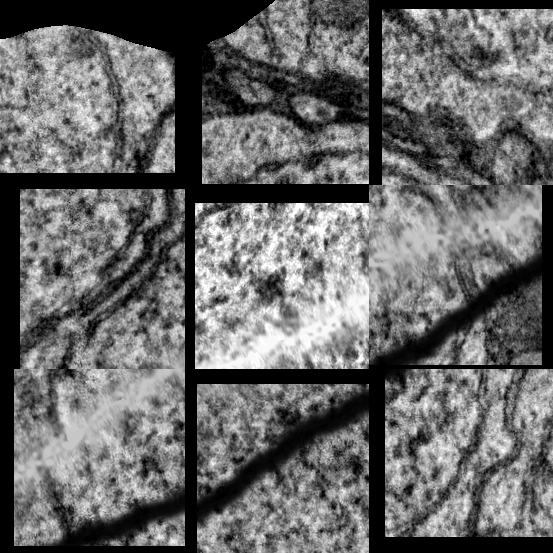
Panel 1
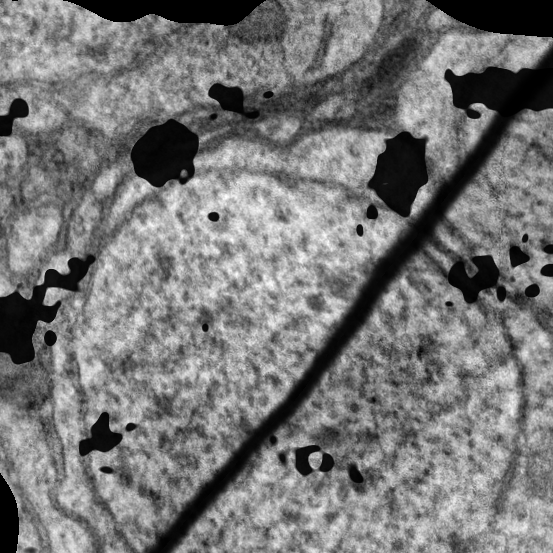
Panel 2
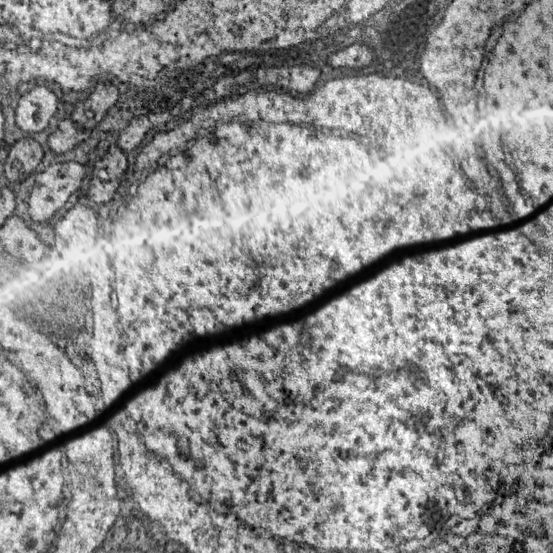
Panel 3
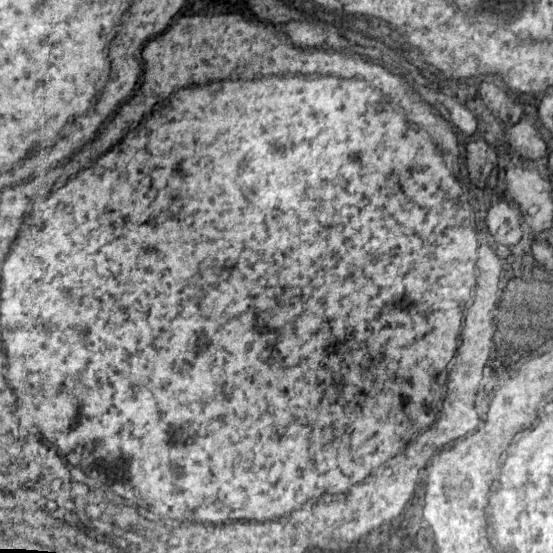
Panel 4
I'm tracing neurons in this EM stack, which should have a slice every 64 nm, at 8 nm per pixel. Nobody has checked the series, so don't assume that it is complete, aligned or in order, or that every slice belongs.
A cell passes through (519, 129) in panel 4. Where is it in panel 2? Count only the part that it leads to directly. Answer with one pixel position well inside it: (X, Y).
(38, 180)

